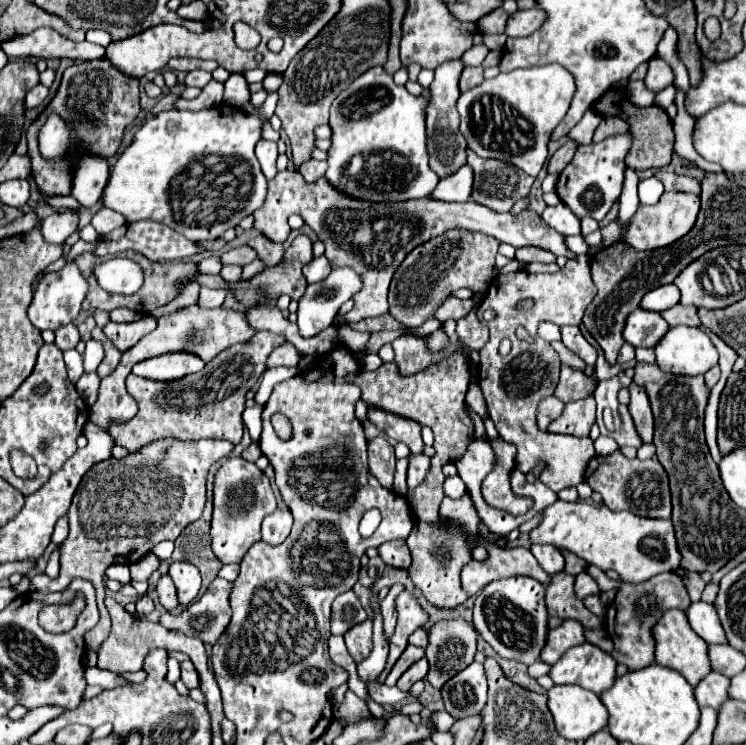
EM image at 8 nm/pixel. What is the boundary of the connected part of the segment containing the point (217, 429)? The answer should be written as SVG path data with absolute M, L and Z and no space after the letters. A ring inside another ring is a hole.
M260 331L252 337L252 341L236 343L216 355L200 373L188 375L180 381L160 383L160 381L146 381L136 375L128 375L126 389L128 395L134 397L138 405L136 417L126 421L124 425L112 425L108 431L114 437L116 445L126 447L128 451L138 451L140 447L166 439L176 437L182 441L196 441L196 439L228 439L230 443L240 443L244 423L244 401L246 393L256 385L260 375L266 371L268 355L286 341L284 335L276 335L270 331Z

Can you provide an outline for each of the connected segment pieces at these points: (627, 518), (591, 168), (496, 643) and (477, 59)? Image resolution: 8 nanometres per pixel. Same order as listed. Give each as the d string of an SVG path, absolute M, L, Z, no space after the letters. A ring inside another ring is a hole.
M558 499L552 503L544 509L544 521L530 533L530 539L532 543L552 543L558 549L564 547L602 571L614 569L626 583L640 583L656 573L676 571L680 565L672 521L638 517L628 511L614 513L604 505L596 507L586 501L566 503Z
M630 133L626 135L612 135L604 139L602 143L590 143L590 145L580 145L574 153L574 159L570 165L560 173L556 193L566 203L576 217L594 217L596 221L602 221L604 215L610 211L610 207L618 201L622 193L622 183L624 183L624 157L630 149L632 137Z
M508 577L488 583L474 601L474 625L500 657L532 665L538 659L548 633L544 585L532 577Z
M472 45L462 55L462 61L464 61L464 65L482 65L482 61L484 61L486 55L488 55L488 47L486 45Z

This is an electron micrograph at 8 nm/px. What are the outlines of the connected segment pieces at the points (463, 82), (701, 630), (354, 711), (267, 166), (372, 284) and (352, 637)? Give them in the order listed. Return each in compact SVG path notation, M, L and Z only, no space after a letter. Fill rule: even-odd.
M464 67L462 77L460 77L460 91L468 91L468 89L480 85L484 79L482 71L484 71L482 67Z
M696 601L684 613L686 613L692 629L706 643L726 643L726 635L724 635L724 629L720 625L720 619L718 619L714 605L704 603L704 601Z
M346 691L342 703L334 703L332 705L332 713L336 719L344 719L346 725L354 723L354 717L362 717L362 719L370 719L372 713L368 711L368 705L364 699L358 699L352 691Z
M260 141L256 145L256 157L262 165L262 173L266 175L266 179L272 179L276 175L276 157L278 157L278 149L274 141Z
M286 169L286 171L278 171L278 175L272 181L268 181L266 201L254 213L254 229L258 229L272 243L284 243L290 235L290 225L288 225L290 213L302 215L306 225L314 229L318 239L326 245L326 255L332 261L332 267L352 265L362 275L364 287L354 297L356 305L350 313L346 313L346 323L388 313L388 299L386 299L388 285L400 261L410 253L410 249L454 227L480 231L514 247L536 245L552 251L554 255L564 255L568 259L574 257L574 253L566 249L564 237L556 233L552 227L544 225L544 219L536 215L532 209L526 209L520 215L512 215L512 213L496 213L474 201L444 203L444 201L432 201L430 197L410 199L404 203L372 205L358 199L350 199L344 193L338 193L326 179L306 183L298 171Z
M366 619L362 625L356 625L344 635L344 639L350 655L354 657L356 663L360 663L372 651L372 621Z

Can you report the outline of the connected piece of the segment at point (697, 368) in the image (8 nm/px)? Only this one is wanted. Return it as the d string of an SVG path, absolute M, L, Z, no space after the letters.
M676 325L654 347L656 365L674 375L704 375L718 363L718 351L698 327Z

